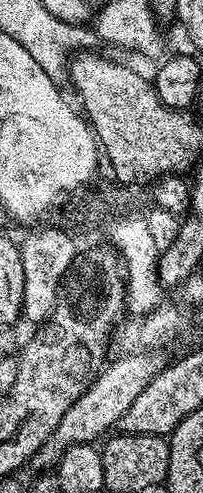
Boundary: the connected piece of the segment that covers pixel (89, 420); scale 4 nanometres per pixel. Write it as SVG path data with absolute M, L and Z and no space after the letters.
M142 351L140 353L126 353L117 355L98 372L97 376L89 382L89 386L83 391L83 395L79 395L79 399L75 399L75 403L71 403L71 407L67 407L67 411L63 415L63 419L59 419L59 425L55 427L55 431L47 439L38 451L32 457L32 464L41 465L37 467L53 467L61 460L62 455L67 451L67 447L78 443L93 443L98 439L104 438L110 432L109 428L116 426L120 422L121 416L127 411L127 407L131 407L131 403L135 403L139 391L143 391L143 387L147 387L147 383L151 383L151 379L155 379L155 375L165 368L166 358L160 357L161 353L157 351Z

